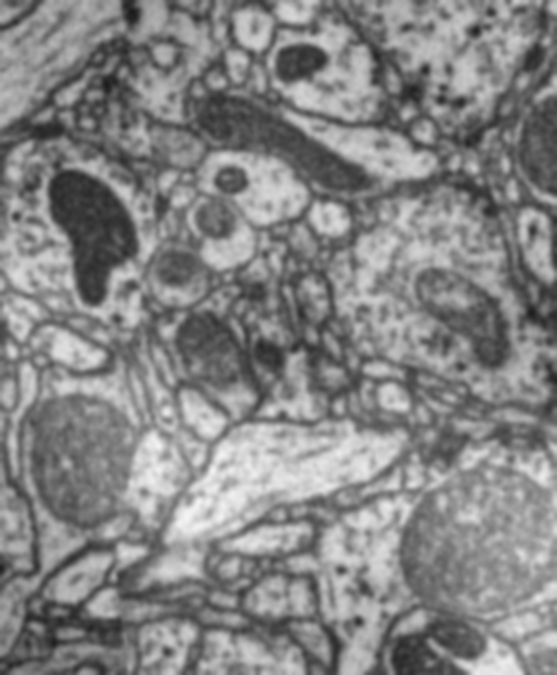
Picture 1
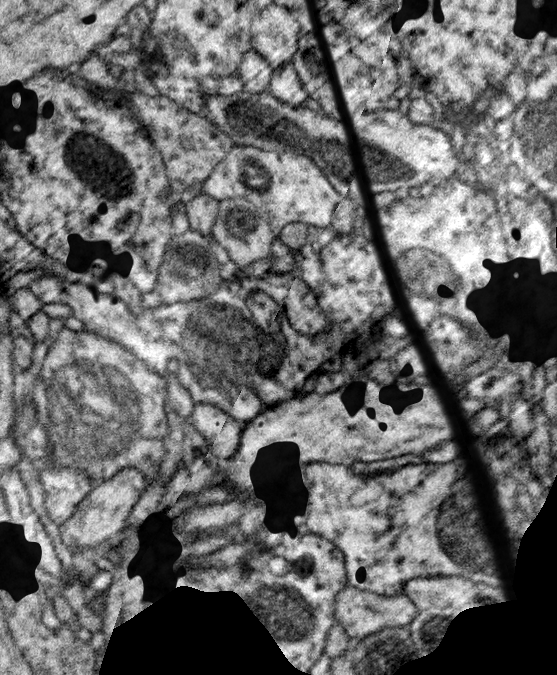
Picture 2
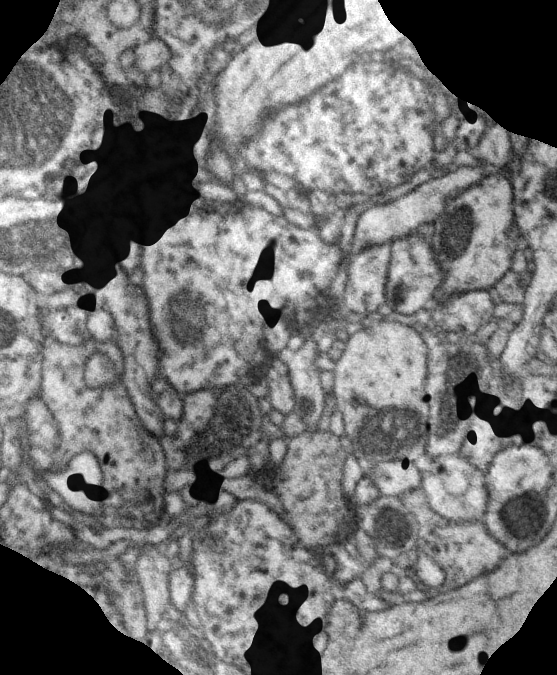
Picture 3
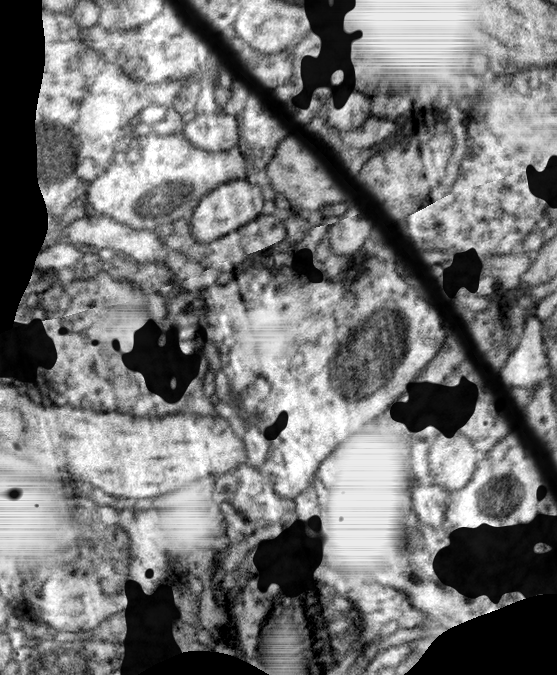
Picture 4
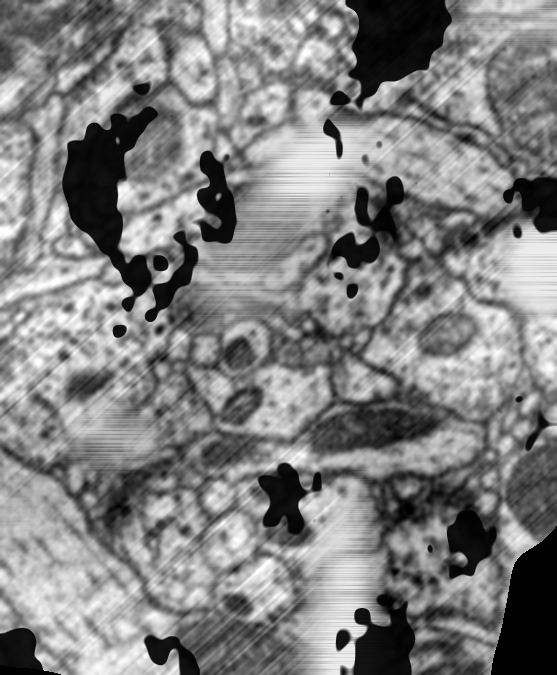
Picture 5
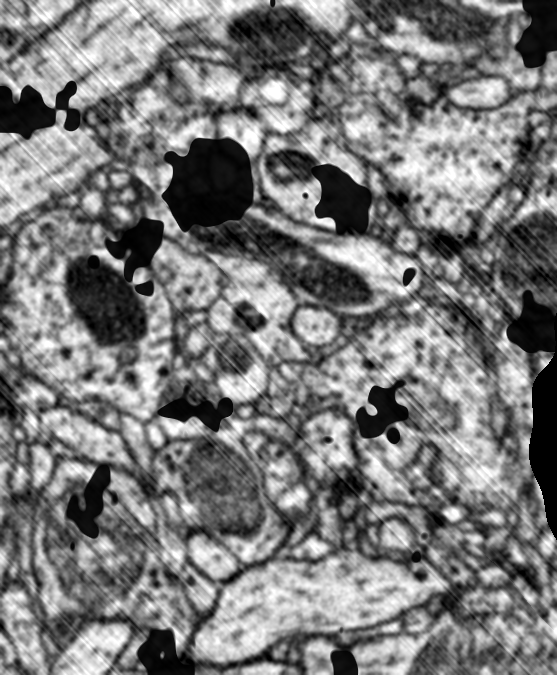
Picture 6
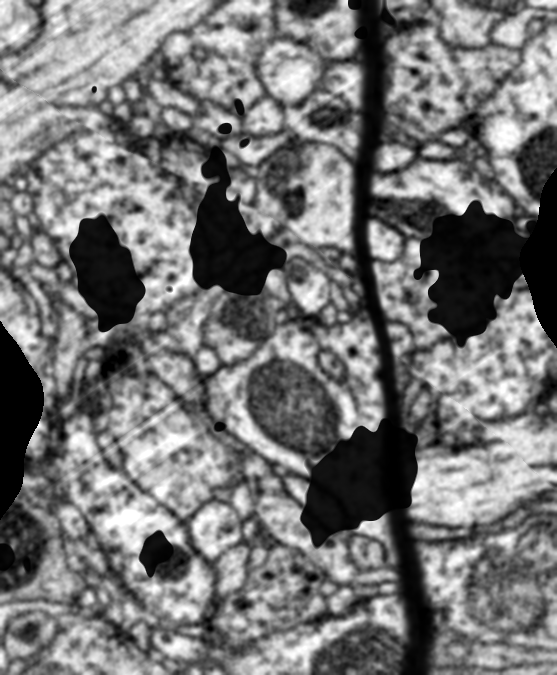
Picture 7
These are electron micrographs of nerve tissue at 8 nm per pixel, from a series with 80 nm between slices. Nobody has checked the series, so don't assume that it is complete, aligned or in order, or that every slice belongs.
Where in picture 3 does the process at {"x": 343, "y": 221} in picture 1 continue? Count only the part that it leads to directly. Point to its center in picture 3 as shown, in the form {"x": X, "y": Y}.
{"x": 413, "y": 276}

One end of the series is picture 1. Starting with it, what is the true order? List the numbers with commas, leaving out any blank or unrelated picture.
1, 6, 2, 5, 7, 4, 3

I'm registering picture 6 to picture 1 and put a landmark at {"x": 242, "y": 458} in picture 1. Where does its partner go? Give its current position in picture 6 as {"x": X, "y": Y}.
{"x": 247, "y": 595}

